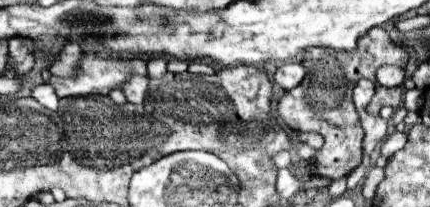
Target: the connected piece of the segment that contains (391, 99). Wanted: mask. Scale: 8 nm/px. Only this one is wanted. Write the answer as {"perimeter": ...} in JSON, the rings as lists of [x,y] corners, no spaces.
{"perimeter":[[[377,83],[375,87],[375,95],[371,99],[371,103],[367,105],[369,113],[379,113],[379,109],[383,105],[391,105],[393,109],[397,109],[403,101],[403,87],[383,87]]]}

